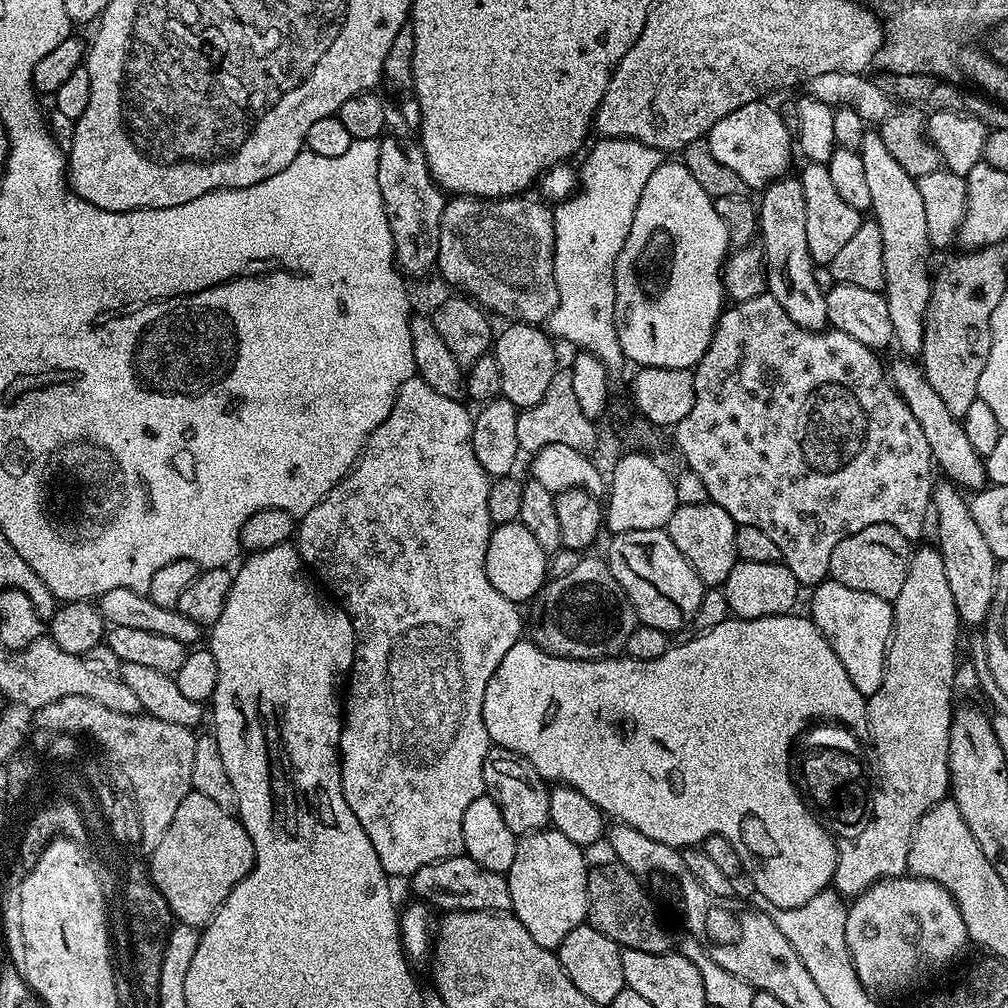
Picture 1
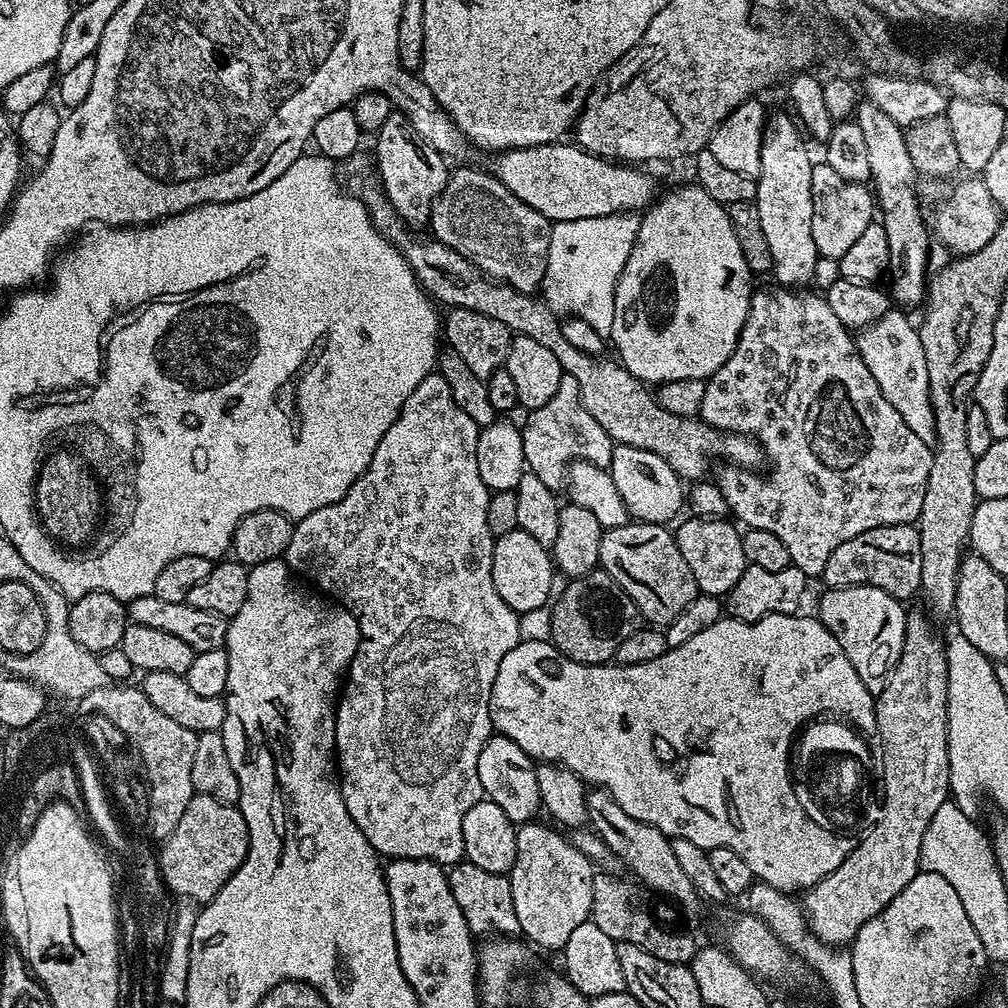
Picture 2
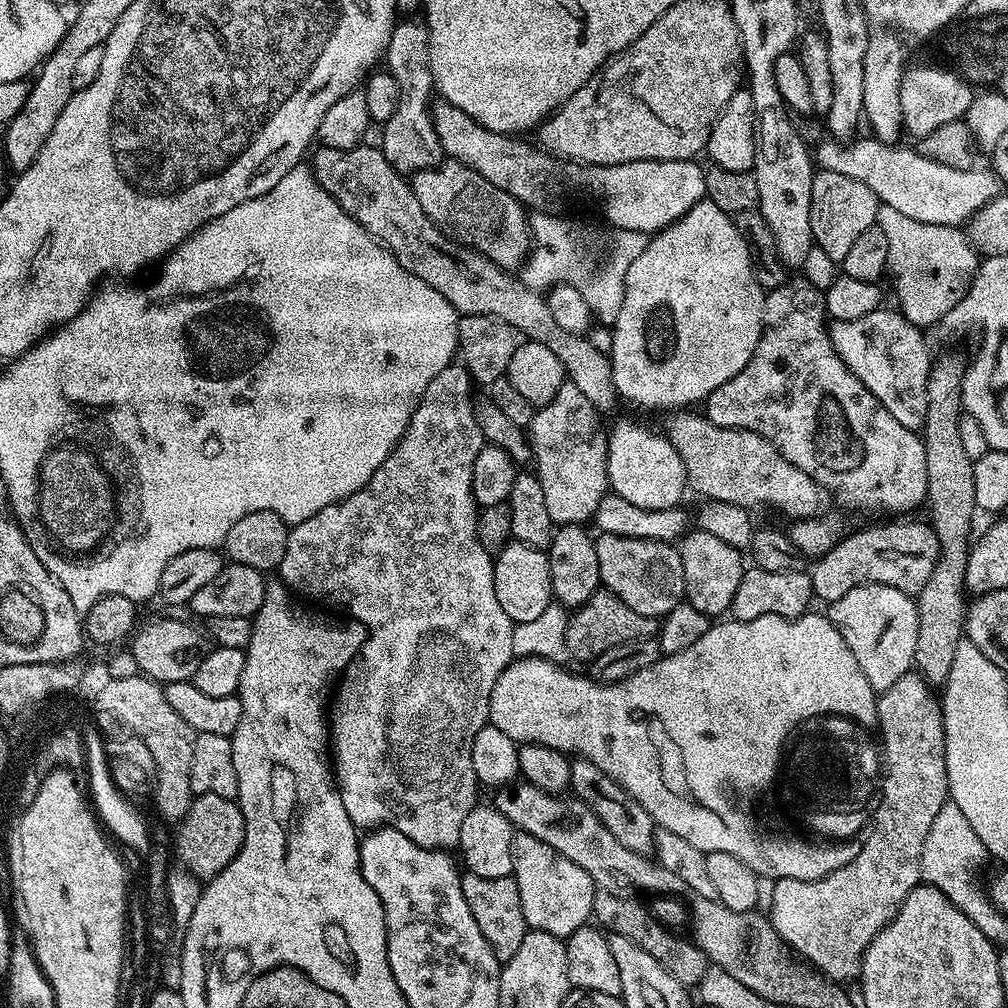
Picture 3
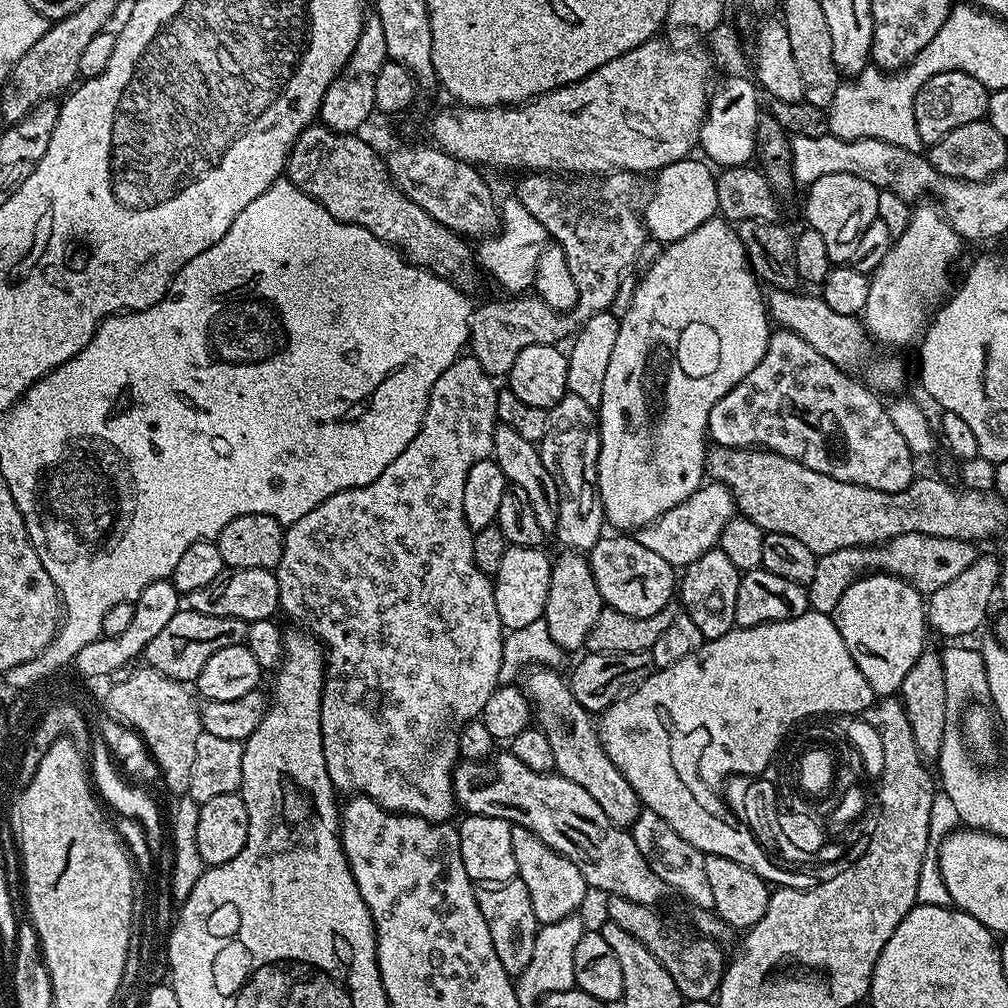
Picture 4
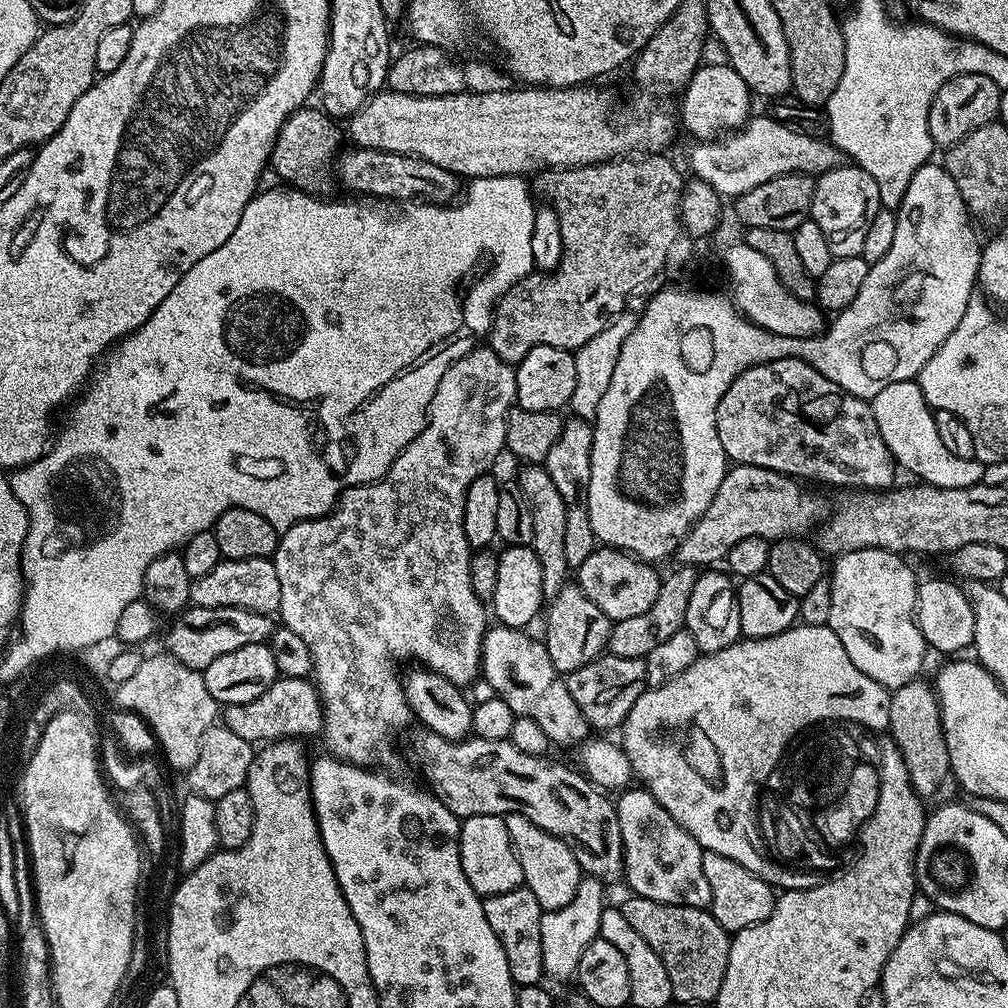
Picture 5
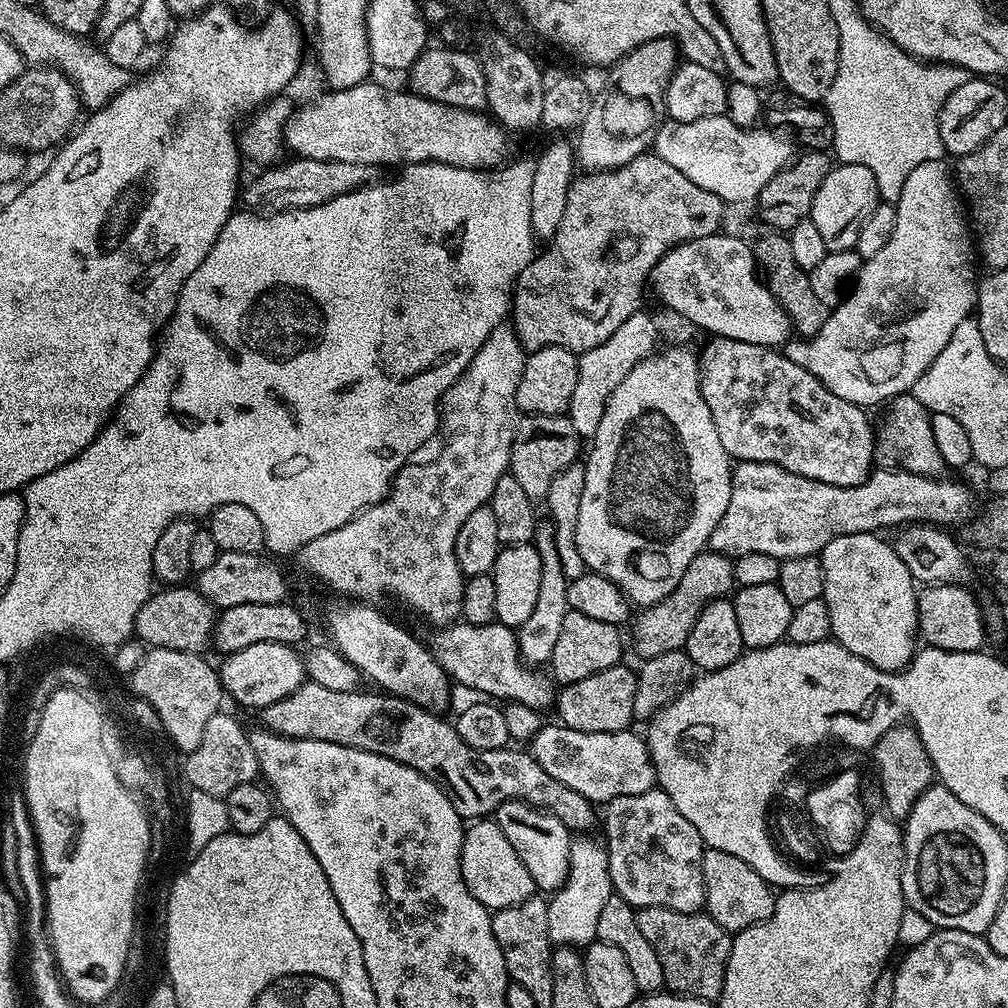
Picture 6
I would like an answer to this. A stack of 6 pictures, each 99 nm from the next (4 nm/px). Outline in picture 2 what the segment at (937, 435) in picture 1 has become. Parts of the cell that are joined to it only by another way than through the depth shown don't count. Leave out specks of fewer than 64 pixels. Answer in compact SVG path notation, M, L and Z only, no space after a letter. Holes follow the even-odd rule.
M889 310L878 322L859 329L855 333L856 349L866 362L866 370L874 374L882 398L902 414L902 422L922 438L929 446L936 443L934 430L934 406L930 402L930 374L926 374L926 353L922 351L922 338L917 325L911 324L900 310Z

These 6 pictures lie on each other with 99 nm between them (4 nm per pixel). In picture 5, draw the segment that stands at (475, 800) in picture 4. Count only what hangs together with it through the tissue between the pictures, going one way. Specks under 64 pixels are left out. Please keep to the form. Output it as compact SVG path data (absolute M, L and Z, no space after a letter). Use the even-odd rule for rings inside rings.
M427 730L419 731L409 738L408 744L424 775L423 783L454 815L467 818L482 814L502 817L522 814L522 818L530 819L566 842L585 875L605 884L623 877L624 847L615 803L607 800L604 797L607 795L583 772L555 764L544 756L522 754L508 739L447 740Z

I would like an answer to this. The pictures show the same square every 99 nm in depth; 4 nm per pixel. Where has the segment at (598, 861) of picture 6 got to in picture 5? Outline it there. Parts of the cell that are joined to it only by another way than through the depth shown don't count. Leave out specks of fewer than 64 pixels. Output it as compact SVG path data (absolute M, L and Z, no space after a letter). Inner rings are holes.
M585 875L580 881L576 897L566 906L549 912L541 911L542 926L542 966L545 977L552 980L571 981L576 974L576 967L590 942L597 940L600 934L600 919L606 907L603 900L606 884L593 876Z

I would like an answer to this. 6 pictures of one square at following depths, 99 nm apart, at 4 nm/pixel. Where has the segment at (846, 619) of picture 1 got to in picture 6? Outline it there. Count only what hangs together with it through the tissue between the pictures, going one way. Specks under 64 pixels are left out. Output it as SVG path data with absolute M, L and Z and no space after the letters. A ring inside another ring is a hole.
M859 532L834 538L824 551L819 553L824 571L824 595L828 605L832 636L850 654L858 654L878 670L898 672L912 660L918 648L918 621L916 619L917 581L913 580L906 562L898 558L895 547L883 540L883 535L874 532Z

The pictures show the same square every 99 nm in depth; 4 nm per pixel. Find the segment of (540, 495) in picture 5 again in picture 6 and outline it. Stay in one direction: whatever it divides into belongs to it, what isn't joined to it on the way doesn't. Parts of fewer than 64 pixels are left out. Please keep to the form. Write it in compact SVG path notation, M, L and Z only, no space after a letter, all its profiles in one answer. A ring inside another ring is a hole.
M537 523L534 543L538 550L538 558L542 558L542 583L538 586L538 603L535 604L530 618L526 618L526 622L522 622L520 627L515 629L515 634L525 661L532 666L544 666L551 661L554 646L558 643L558 633L562 630L562 621L566 619L566 614L570 611L568 607L569 580L566 574L562 574L562 562L558 559L556 545L556 529L551 523Z

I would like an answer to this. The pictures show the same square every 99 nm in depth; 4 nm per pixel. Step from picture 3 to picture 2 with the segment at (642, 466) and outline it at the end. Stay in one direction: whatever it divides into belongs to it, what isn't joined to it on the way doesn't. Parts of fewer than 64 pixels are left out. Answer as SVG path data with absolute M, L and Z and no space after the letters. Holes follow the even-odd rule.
M625 444L613 447L610 471L614 486L618 486L618 494L622 494L622 502L633 521L667 525L668 520L675 521L681 515L680 507L683 509L686 504L685 485L676 472L670 470L662 458L658 458L658 454L650 454L650 450L638 450Z

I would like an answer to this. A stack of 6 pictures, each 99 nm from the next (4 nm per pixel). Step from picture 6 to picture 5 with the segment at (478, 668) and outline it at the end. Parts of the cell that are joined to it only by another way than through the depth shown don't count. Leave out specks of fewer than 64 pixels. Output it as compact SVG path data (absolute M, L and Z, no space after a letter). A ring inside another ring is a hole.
M489 627L480 651L482 680L496 691L493 693L499 700L510 706L513 717L528 716L538 722L553 745L579 745L590 736L586 718L582 718L582 710L578 710L574 698L570 698L567 679L556 669L554 662L550 662L543 639L536 637L535 640L528 634L518 628Z

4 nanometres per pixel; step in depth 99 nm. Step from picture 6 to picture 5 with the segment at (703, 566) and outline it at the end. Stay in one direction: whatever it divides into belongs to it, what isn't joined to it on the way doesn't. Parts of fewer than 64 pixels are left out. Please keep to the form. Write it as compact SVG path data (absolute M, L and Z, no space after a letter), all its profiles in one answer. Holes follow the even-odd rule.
M692 566L677 567L677 572L672 572L669 576L663 577L658 598L646 614L638 614L634 618L622 618L615 621L610 630L607 651L618 658L638 658L643 660L658 646L658 642L666 642L670 634L681 631L684 628L686 618L686 606L690 606L690 594L694 591L697 569Z

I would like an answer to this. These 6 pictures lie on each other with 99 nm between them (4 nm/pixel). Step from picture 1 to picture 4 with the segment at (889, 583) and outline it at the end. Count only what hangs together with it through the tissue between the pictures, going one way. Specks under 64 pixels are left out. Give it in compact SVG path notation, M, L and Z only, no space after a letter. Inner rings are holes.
M902 534L898 538L890 538L882 544L863 544L853 548L834 550L830 554L819 557L814 566L814 578L807 584L808 607L814 612L835 613L838 598L846 594L846 590L865 574L885 572L888 576L896 576L906 581L921 594L931 594L934 590L942 590L946 582L958 578L962 570L971 566L978 555L977 545L971 540L951 540L950 538L934 538L926 534Z

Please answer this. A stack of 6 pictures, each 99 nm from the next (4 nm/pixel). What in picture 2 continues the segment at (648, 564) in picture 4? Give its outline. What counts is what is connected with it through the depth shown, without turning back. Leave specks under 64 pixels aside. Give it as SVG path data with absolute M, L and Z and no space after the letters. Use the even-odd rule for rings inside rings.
M629 522L607 529L600 547L599 567L614 578L621 592L631 598L641 617L652 626L666 626L678 618L698 594L694 574L690 574L690 566L686 566L686 558L678 550L675 535L663 524Z

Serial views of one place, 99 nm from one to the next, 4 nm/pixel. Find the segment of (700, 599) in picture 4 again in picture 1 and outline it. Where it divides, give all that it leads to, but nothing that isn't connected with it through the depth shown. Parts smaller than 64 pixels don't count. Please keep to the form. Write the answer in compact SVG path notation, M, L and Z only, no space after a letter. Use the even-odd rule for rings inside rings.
M714 503L699 504L698 506L686 506L681 504L674 510L666 531L670 542L682 550L682 554L694 566L698 578L706 586L723 586L730 570L736 565L736 551L734 550L734 534L737 523L722 506Z

